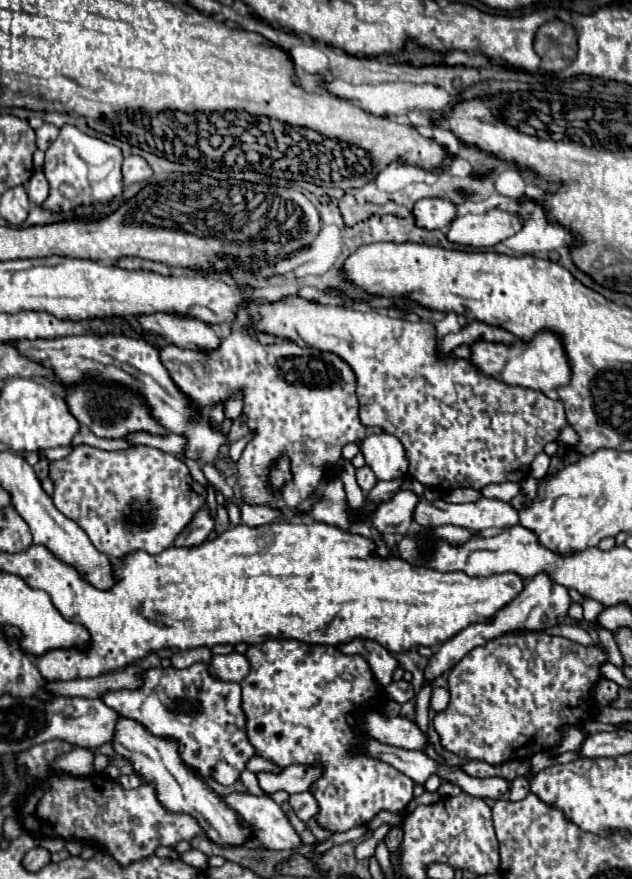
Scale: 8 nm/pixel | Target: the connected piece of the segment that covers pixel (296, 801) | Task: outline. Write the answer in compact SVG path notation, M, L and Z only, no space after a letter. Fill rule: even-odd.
M311 792L291 794L289 804L291 804L291 808L295 810L295 814L297 814L303 822L307 822L309 818L313 818L313 816L317 814L317 810L319 810L319 806L317 806L317 802L315 802L315 798L313 798Z

